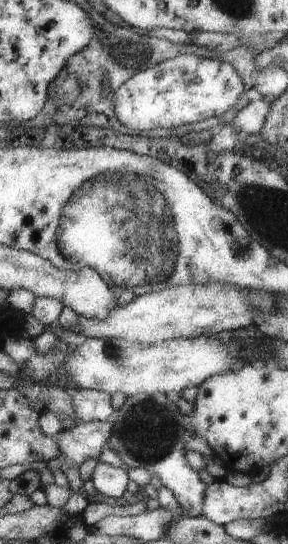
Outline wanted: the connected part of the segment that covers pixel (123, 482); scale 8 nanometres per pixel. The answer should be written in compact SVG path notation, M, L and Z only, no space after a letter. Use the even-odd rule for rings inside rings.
M100 461L94 467L90 478L96 493L106 495L111 500L121 497L125 489L131 488L127 472Z

